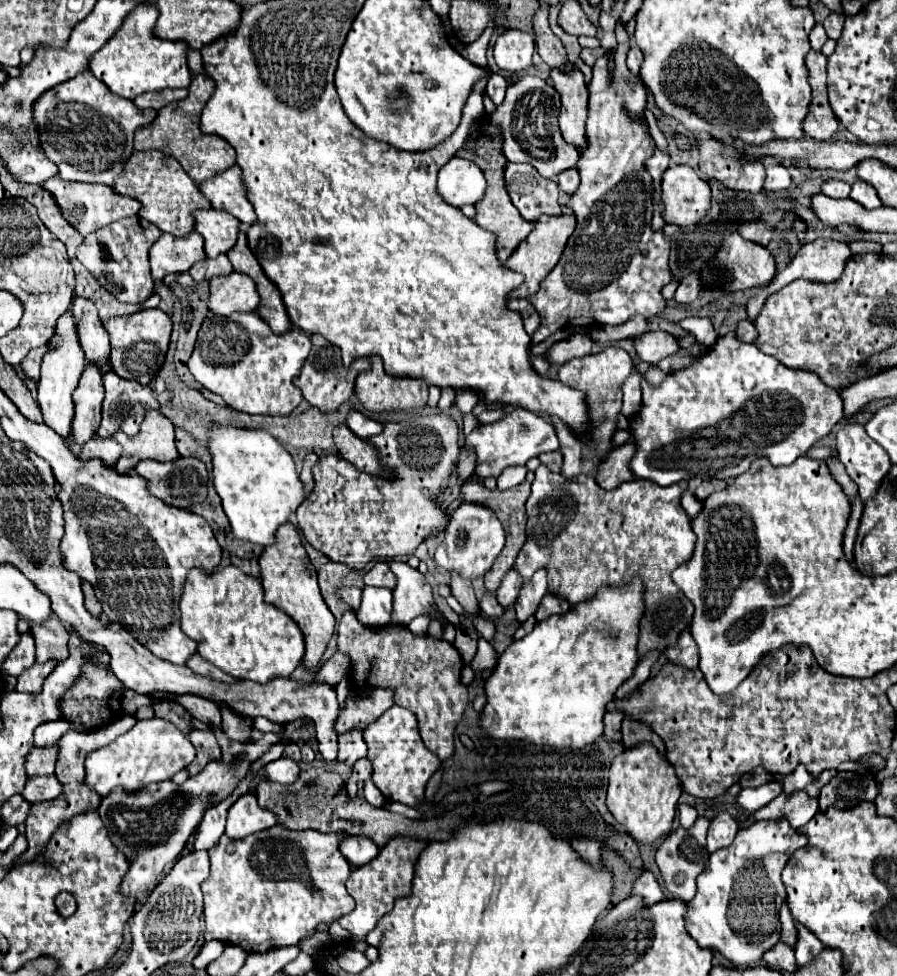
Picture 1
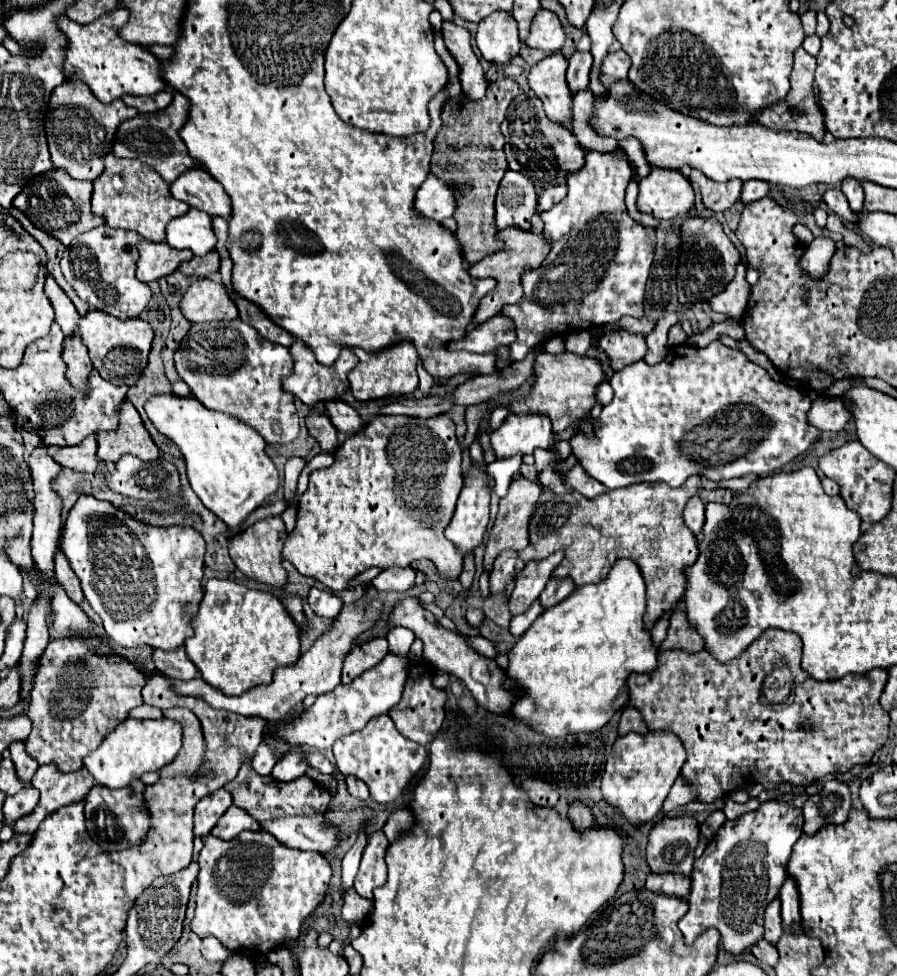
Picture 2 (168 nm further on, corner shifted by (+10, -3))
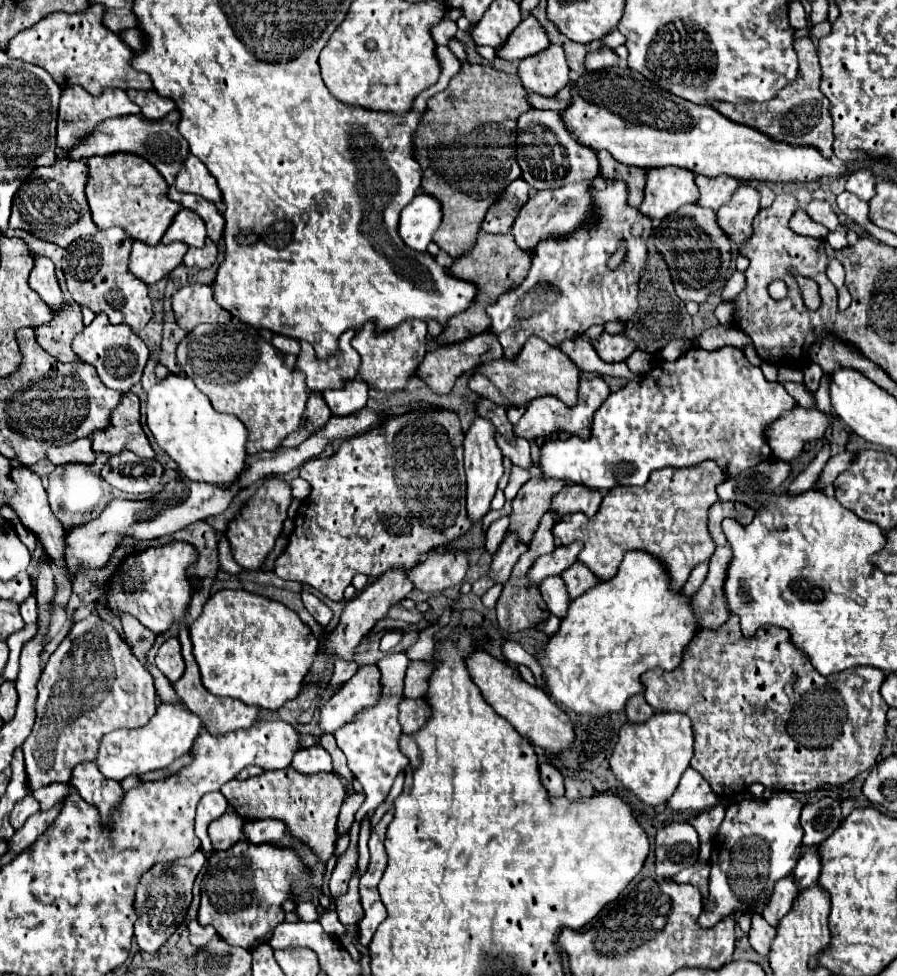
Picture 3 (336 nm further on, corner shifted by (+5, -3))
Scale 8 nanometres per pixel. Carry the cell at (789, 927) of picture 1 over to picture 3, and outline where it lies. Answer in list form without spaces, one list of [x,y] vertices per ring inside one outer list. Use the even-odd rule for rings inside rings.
[[[791,872],[783,880],[777,880],[773,894],[769,896],[769,904],[763,910],[763,918],[771,926],[777,926],[779,920],[791,910],[791,904],[795,898],[797,898],[797,886],[793,884],[793,872]]]

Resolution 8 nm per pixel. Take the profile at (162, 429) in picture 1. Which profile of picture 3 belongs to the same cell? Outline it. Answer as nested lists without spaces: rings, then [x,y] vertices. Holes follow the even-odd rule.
[[[125,392],[121,402],[111,412],[109,428],[93,432],[93,450],[105,454],[117,454],[121,450],[131,450],[141,458],[153,458],[149,440],[139,424],[139,396],[135,392]]]

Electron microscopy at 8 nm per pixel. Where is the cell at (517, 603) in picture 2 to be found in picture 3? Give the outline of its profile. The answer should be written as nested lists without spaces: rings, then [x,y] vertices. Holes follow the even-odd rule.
[[[577,540],[567,546],[557,546],[551,554],[545,554],[539,560],[535,560],[535,564],[529,570],[531,582],[541,584],[541,580],[545,580],[547,576],[565,572],[571,564],[577,562],[577,554],[581,552],[581,548],[583,548],[583,544],[581,544],[581,540]]]

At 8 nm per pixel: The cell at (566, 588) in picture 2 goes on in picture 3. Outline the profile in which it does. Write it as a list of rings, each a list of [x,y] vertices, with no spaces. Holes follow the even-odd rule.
[[[575,562],[561,576],[563,576],[563,580],[567,584],[567,590],[569,590],[569,594],[571,594],[573,600],[577,596],[585,594],[589,588],[593,588],[599,582],[599,578],[585,564],[581,564],[581,562]]]

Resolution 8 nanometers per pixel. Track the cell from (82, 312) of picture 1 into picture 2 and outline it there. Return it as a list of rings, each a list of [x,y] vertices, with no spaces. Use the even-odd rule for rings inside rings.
[[[48,274],[46,276],[46,286],[44,286],[46,296],[50,298],[54,312],[56,312],[56,322],[60,324],[62,332],[66,336],[72,336],[72,332],[78,332],[78,322],[80,322],[80,314],[76,312],[72,300],[68,300],[68,296],[64,294],[64,290],[56,284],[56,280]]]

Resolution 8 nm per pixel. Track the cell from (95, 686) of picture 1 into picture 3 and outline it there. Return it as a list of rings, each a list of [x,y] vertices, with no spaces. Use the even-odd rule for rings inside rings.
[[[95,612],[81,622],[75,622],[71,632],[51,654],[45,670],[41,672],[37,692],[37,720],[33,724],[33,732],[21,746],[25,754],[25,772],[29,776],[29,792],[53,782],[69,782],[71,770],[79,762],[95,762],[103,734],[117,728],[141,728],[151,720],[157,708],[153,676],[133,656],[131,648],[117,630]]]

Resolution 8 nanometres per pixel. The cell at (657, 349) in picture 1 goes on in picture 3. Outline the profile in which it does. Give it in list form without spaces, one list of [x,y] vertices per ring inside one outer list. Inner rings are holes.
[[[603,332],[591,344],[593,344],[593,348],[597,350],[597,354],[603,362],[623,362],[635,350],[635,344],[629,338],[625,338],[623,334],[613,336],[613,334]]]

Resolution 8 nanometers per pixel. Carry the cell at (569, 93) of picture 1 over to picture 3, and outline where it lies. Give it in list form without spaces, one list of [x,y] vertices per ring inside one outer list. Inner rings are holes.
[[[549,44],[545,52],[523,58],[519,62],[519,78],[529,92],[555,96],[569,82],[569,66],[563,48]]]

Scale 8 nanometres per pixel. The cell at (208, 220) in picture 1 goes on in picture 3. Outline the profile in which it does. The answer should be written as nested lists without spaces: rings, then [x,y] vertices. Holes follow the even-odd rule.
[[[179,210],[177,216],[173,218],[171,226],[167,228],[167,232],[163,234],[161,242],[163,244],[171,244],[171,242],[185,242],[187,246],[197,246],[201,248],[201,244],[205,244],[207,232],[205,232],[205,224],[203,220],[191,212],[191,210]]]

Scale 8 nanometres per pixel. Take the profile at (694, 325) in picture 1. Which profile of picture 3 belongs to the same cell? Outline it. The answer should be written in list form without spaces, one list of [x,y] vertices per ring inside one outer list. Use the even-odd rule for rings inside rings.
[[[593,180],[593,198],[599,220],[593,226],[575,230],[565,240],[543,240],[533,256],[531,270],[519,288],[503,294],[495,304],[485,308],[491,318],[491,332],[499,336],[503,352],[513,360],[529,336],[539,336],[553,346],[563,340],[581,336],[591,324],[609,320],[627,322],[637,310],[637,282],[647,262],[647,238],[651,220],[639,210],[627,206],[627,186],[619,180]],[[619,244],[627,244],[629,254],[617,270],[607,268],[609,256]],[[567,298],[599,298],[579,302],[567,308]]]

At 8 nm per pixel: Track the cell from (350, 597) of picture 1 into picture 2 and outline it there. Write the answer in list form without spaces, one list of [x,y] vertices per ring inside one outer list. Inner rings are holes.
[[[312,588],[310,590],[310,608],[318,614],[318,616],[324,616],[324,618],[336,618],[342,610],[342,600],[334,594],[334,592],[326,592],[326,590],[318,590],[318,588]]]

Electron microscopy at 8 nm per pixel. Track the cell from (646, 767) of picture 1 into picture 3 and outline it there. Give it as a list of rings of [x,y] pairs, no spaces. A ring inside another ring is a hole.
[[[655,712],[645,724],[623,724],[617,736],[617,744],[611,756],[611,770],[617,776],[617,780],[629,788],[633,794],[637,794],[645,804],[649,806],[659,806],[665,804],[677,784],[681,774],[689,768],[689,760],[693,758],[693,730],[691,730],[691,720],[685,714],[677,712]]]

